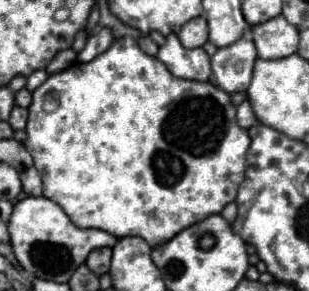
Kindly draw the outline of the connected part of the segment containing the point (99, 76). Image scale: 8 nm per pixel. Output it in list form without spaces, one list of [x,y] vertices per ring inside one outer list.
[[[123,36],[111,44],[111,48],[91,62],[75,62],[71,68],[51,74],[35,92],[33,102],[29,106],[29,120],[27,120],[27,142],[25,148],[35,160],[35,168],[43,176],[43,196],[49,200],[55,200],[65,214],[71,218],[71,222],[79,228],[99,228],[105,230],[117,238],[125,236],[139,236],[143,238],[151,248],[171,240],[175,234],[179,234],[183,228],[197,224],[199,220],[205,220],[211,214],[219,214],[229,202],[237,198],[239,184],[245,178],[245,158],[249,150],[249,134],[247,130],[239,128],[235,120],[235,106],[231,102],[231,96],[217,88],[213,82],[197,82],[197,80],[183,80],[173,76],[163,62],[159,62],[155,56],[145,54],[139,44],[131,36]]]

